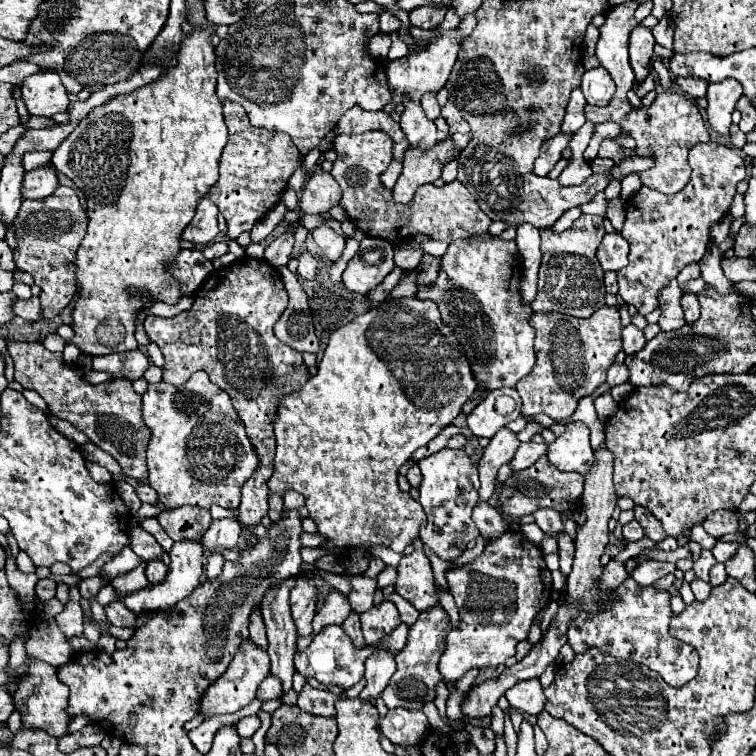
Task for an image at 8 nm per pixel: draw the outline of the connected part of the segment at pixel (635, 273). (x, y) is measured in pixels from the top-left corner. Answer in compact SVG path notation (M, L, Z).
M713 141L695 145L689 151L689 165L693 169L693 175L683 191L679 191L675 195L665 195L665 193L653 191L649 187L641 187L633 195L633 199L627 207L627 219L625 219L621 235L629 241L631 251L629 251L629 265L617 273L619 295L623 297L623 301L627 305L633 305L641 315L647 315L659 307L659 301L657 301L659 291L671 279L675 279L685 265L689 265L693 261L701 261L701 257L705 255L707 245L711 241L711 235L709 235L711 225L717 223L729 211L737 183L745 179L745 159L735 149L729 149L729 147L713 143Z

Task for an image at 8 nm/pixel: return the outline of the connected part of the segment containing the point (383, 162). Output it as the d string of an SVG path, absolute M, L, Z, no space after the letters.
M371 131L363 135L337 135L333 149L337 151L337 159L333 161L331 175L343 189L339 205L345 209L355 227L369 237L379 237L395 245L407 241L407 237L421 233L437 241L455 241L483 233L491 225L491 219L479 209L477 201L461 181L451 181L443 187L423 185L423 189L415 193L411 203L395 203L391 189L385 189L379 179L393 159L393 141L383 131Z

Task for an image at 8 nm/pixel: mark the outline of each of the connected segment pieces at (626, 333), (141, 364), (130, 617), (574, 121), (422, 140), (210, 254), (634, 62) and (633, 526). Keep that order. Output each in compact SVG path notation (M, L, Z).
M627 325L627 327L623 329L623 351L625 351L627 355L641 351L645 343L647 343L647 341L645 341L643 331L639 331L635 325Z
M139 349L125 351L125 353L113 353L105 357L93 357L95 371L107 371L111 377L117 377L117 379L137 381L143 377L147 367L149 367L149 359Z
M109 603L105 607L107 611L107 617L109 617L109 623L115 625L115 627L129 627L129 629L135 629L135 613L131 613L123 603Z
M575 89L575 93L571 93L571 101L567 105L567 113L561 125L561 133L575 133L587 119L585 119L585 97L579 95L579 89Z
M403 101L403 105L405 105L405 111L401 113L399 125L405 131L405 137L413 147L419 147L423 151L431 149L441 137L435 123L427 119L423 107L415 105L415 101Z
M215 241L215 243L211 243L211 245L207 245L205 249L203 249L203 255L209 259L209 261L215 261L215 259L219 259L221 255L225 255L227 253L227 243L221 243L221 241Z
M639 25L631 31L629 55L631 55L631 67L633 67L637 83L643 83L647 79L647 75L651 73L653 45L655 45L655 39L647 27Z
M631 521L631 523L627 523L625 527L623 527L623 535L625 535L625 539L627 541L639 541L641 537L643 537L643 527L639 525L639 521Z

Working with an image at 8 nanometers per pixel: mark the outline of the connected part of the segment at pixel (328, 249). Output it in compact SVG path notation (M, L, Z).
M321 225L317 229L311 231L313 233L313 239L319 247L323 247L323 253L327 255L329 261L337 261L343 253L343 247L345 247L345 237L337 235L329 225Z

